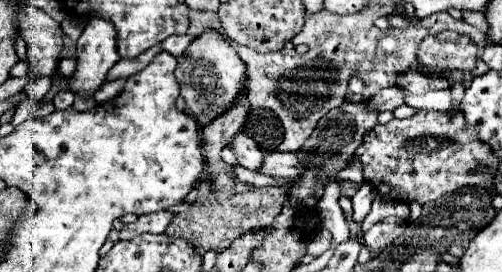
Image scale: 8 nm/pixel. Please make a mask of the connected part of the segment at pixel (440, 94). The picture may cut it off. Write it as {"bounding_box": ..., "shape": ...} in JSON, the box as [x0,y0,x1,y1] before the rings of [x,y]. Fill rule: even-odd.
{"bounding_box":[405,89,451,111],"shape":[[[449,89],[447,91],[431,91],[427,95],[413,95],[409,91],[405,91],[405,103],[409,103],[415,109],[435,109],[435,111],[449,111],[451,109],[451,95]]]}

